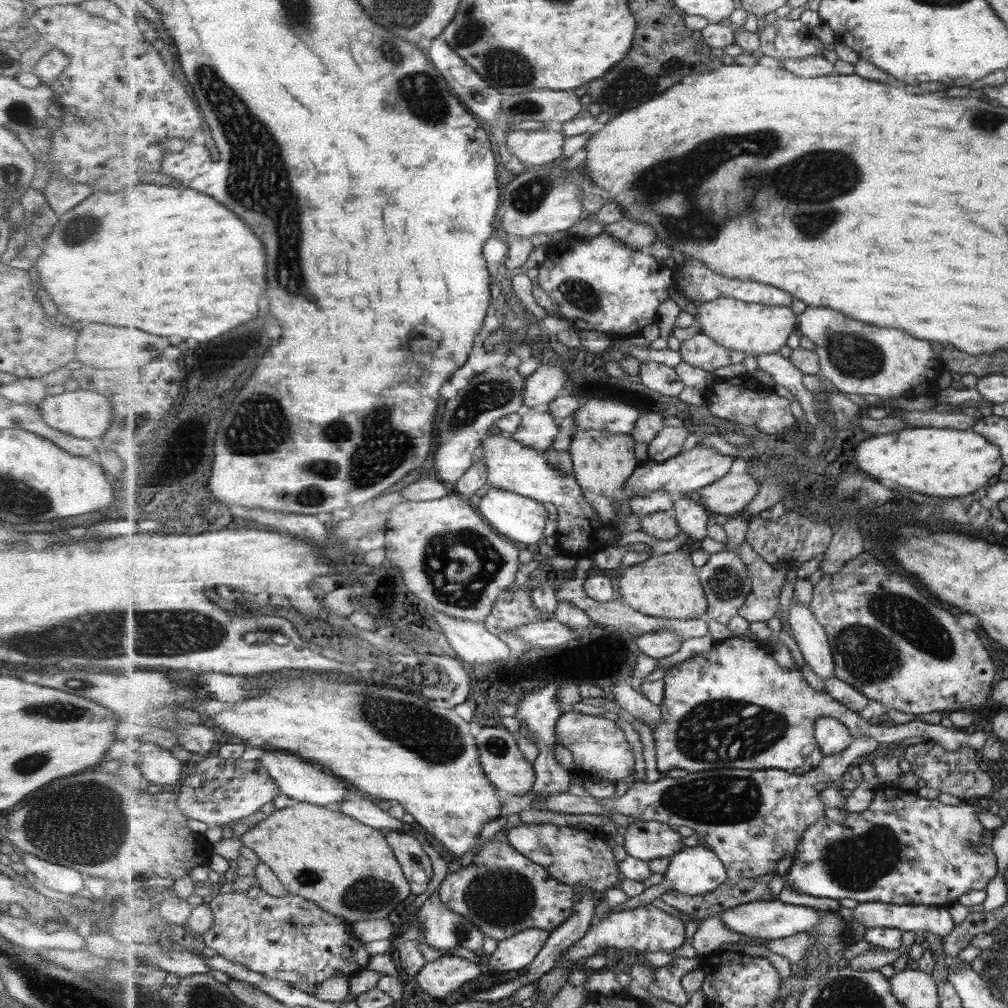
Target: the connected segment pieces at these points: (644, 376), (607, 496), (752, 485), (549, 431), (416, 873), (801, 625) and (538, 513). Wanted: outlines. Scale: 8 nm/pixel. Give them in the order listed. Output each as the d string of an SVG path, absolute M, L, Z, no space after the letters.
M658 361L643 362L638 380L651 391L668 397L679 397L686 384L672 366Z
M581 431L572 436L569 453L574 465L573 472L577 476L579 485L583 487L587 502L594 505L598 516L604 522L618 520L613 502L642 464L635 458L635 444L635 439L631 437L631 434L615 434L609 431Z
M727 474L718 482L699 489L691 498L701 503L713 515L739 515L759 492L759 482L749 474Z
M547 406L525 408L523 424L517 432L513 433L512 438L519 441L521 445L545 451L557 440L559 428Z
M385 831L397 860L401 863L413 894L425 894L433 876L433 864L429 854L423 850L423 841L404 831Z
M792 598L788 622L804 654L806 664L825 682L836 676L833 646L825 627L815 618L810 605Z
M491 487L487 494L481 498L478 509L502 535L508 536L517 544L521 543L525 547L534 548L537 542L545 536L549 512L545 510L542 502L527 498L526 495Z

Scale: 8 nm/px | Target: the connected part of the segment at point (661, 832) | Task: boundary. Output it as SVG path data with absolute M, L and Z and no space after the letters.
M635 820L623 831L624 853L634 856L639 860L653 860L661 857L671 857L685 846L681 845L681 834L678 834L676 827L659 820Z

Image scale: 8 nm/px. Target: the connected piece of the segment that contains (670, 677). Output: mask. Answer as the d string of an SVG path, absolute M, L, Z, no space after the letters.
M730 637L714 643L709 651L701 651L694 657L672 666L665 674L665 698L660 704L662 721L652 729L655 742L655 755L659 772L683 769L688 773L704 770L713 771L720 768L745 770L781 769L792 773L807 774L818 768L827 756L815 738L815 723L822 716L832 716L849 727L854 738L866 736L877 742L897 743L903 738L921 736L932 740L954 751L962 746L975 747L979 752L990 737L989 730L960 730L955 726L945 727L928 724L915 718L903 724L881 724L877 721L865 720L854 710L847 708L842 702L835 700L827 691L813 690L798 669L785 668L775 660L773 648L756 638Z

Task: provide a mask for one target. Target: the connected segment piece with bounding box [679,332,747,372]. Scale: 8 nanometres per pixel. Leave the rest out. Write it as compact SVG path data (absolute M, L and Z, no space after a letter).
M701 332L681 342L682 359L697 368L713 372L723 366L739 364L747 355L740 350L731 350L717 344L710 336Z

